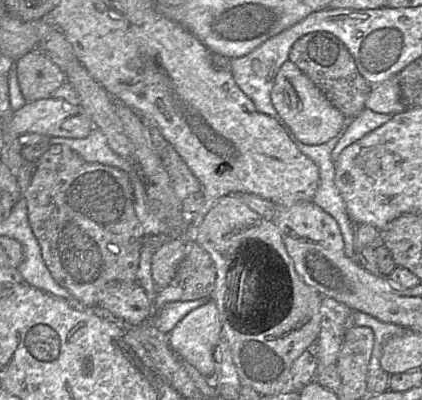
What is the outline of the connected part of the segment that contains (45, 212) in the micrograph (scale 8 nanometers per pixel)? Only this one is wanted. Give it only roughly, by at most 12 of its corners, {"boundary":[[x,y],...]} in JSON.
{"boundary":[[57,144],[28,220],[82,307],[134,283],[145,234],[125,171]]}

